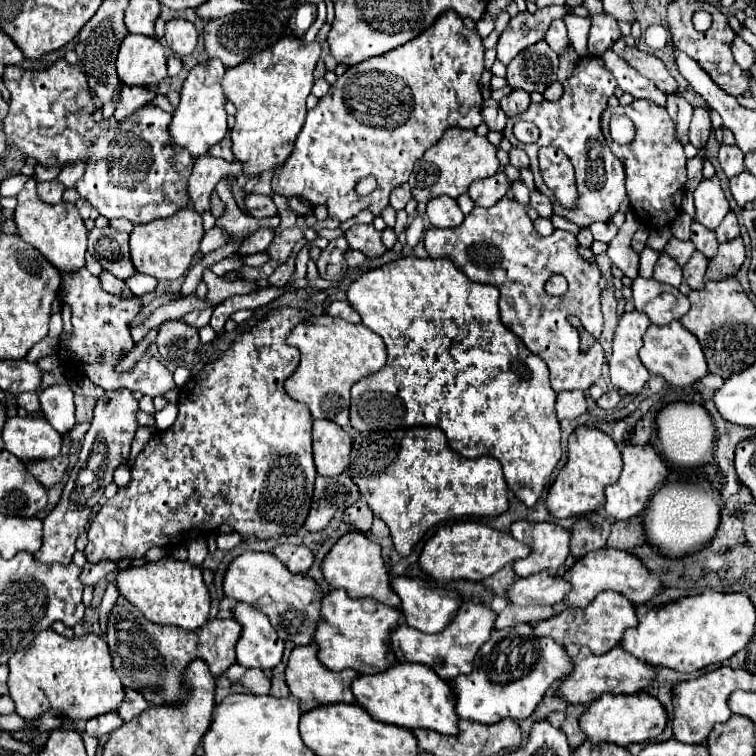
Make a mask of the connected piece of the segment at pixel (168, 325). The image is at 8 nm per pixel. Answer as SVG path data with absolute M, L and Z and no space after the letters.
M182 319L164 321L160 325L156 345L158 345L162 361L166 361L166 363L180 361L188 351L198 349L198 345L200 345L198 329L184 323Z

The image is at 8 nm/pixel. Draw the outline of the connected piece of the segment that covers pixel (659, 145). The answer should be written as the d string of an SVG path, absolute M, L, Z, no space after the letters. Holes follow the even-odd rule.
M634 99L630 105L608 105L600 117L602 133L612 153L624 163L628 199L638 219L648 227L668 227L680 213L684 183L686 183L686 155L684 145L676 139L676 129L666 109L652 105L648 99ZM614 113L622 113L632 119L636 137L630 145L616 145L608 133L608 121Z

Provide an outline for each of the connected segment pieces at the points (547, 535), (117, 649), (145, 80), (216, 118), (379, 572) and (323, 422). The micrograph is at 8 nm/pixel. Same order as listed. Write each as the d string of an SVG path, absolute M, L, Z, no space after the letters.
M516 521L510 527L512 537L532 547L532 553L520 561L514 561L518 577L530 577L540 571L558 573L570 555L570 531L556 523L530 523Z
M118 597L116 605L108 613L106 625L108 627L104 637L110 647L116 673L122 679L122 685L144 693L144 697L152 705L176 703L178 699L182 699L182 671L196 657L202 657L210 665L214 677L228 669L236 661L234 647L242 629L240 623L232 619L210 619L204 623L204 627L196 631L186 631L176 625L158 625L148 621L140 613L140 609L130 605L130 601L126 601L124 597Z
M130 33L120 45L116 69L124 85L160 83L166 77L164 47L154 37Z
M208 59L206 63L196 65L182 87L182 99L180 105L174 111L172 123L170 123L170 133L172 133L172 143L178 147L184 147L192 153L192 157L200 157L206 155L208 149L216 143L220 143L226 135L226 95L222 89L222 79L224 79L226 67L216 61L216 59Z
M350 531L336 541L336 545L330 549L330 553L322 561L322 573L324 573L324 579L332 587L346 589L350 593L350 597L356 597L356 599L374 597L388 607L400 605L400 597L390 587L390 575L388 575L382 555L380 555L380 545L370 541L360 531Z
M316 419L312 441L318 475L340 475L348 467L352 437L340 425L328 419Z

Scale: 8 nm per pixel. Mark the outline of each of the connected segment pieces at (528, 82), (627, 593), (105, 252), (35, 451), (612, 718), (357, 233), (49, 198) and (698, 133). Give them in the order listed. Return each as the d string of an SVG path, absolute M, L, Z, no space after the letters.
M540 41L512 59L512 63L508 65L506 81L512 89L544 93L544 89L556 81L556 73L558 55L548 47L546 41Z
M600 549L596 553L588 553L588 557L578 559L576 565L562 573L562 577L566 581L570 581L572 589L568 593L568 597L564 599L562 605L572 605L572 607L586 607L588 603L592 603L596 599L598 593L602 591L616 591L622 593L624 597L628 597L634 605L642 605L652 601L658 593L662 593L664 587L660 587L660 579L656 577L656 573L644 569L644 563L638 561L636 555L626 553L626 551L618 551L618 549Z
M94 227L88 235L88 253L118 279L126 281L136 273L128 249L128 233L124 231L114 227Z
M10 417L4 425L4 445L10 453L28 459L52 459L60 453L62 437L44 417Z
M640 691L628 697L604 695L590 703L588 711L580 717L580 727L592 743L616 743L628 747L632 743L644 743L656 739L668 723L668 713L664 705L650 693Z
M354 225L348 231L344 231L344 237L350 249L362 251L366 257L378 257L386 251L380 239L380 231L376 231L374 225Z
M38 181L36 187L38 187L38 197L40 197L44 203L56 205L56 203L62 201L62 191L64 191L64 187L62 187L60 183L56 183L56 181L40 183L40 181Z
M694 107L692 123L690 123L690 143L692 145L706 145L710 135L710 111L706 107Z

